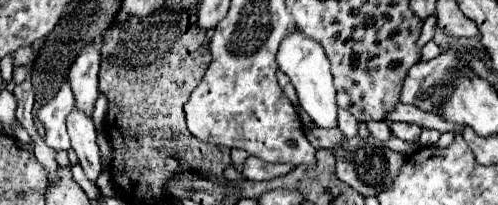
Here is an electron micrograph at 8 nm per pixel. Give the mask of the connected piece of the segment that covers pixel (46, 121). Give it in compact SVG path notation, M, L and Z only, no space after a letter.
M64 80L58 94L38 112L38 120L46 128L44 140L50 148L70 150L70 138L66 132L66 116L70 114L70 108L74 108L74 94L68 80Z

